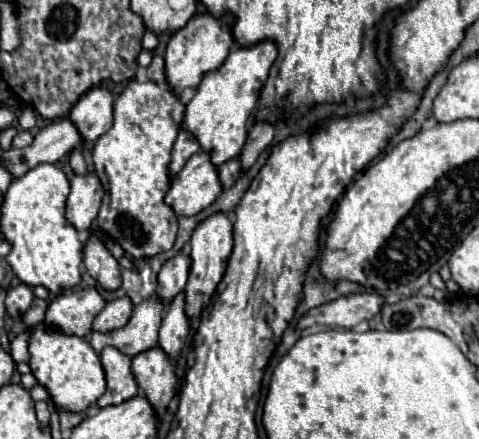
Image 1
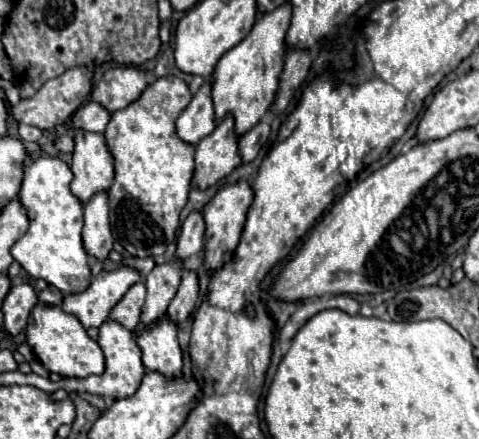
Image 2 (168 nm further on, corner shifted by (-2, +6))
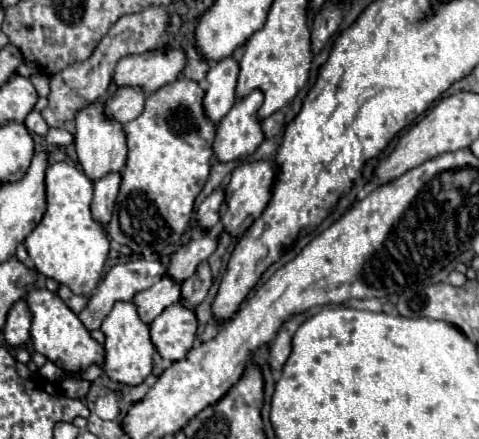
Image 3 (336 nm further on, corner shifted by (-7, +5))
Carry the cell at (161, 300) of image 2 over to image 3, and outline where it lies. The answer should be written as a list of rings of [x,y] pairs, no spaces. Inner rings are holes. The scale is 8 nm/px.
[[[204,231],[198,237],[192,237],[184,247],[180,247],[168,263],[168,277],[172,277],[174,281],[182,283],[188,277],[192,277],[192,273],[196,273],[196,267],[206,261],[216,249],[216,239]]]

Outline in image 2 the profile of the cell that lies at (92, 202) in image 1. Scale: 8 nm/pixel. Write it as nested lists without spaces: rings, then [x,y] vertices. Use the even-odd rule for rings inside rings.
[[[75,132],[75,150],[71,172],[75,174],[71,182],[71,192],[85,204],[95,192],[101,192],[113,184],[115,168],[113,154],[105,142],[103,134],[97,132]]]

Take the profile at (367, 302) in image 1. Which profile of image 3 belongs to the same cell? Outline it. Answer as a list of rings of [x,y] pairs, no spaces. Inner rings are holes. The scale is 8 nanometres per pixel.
[[[302,313],[302,315],[296,315],[296,317],[288,319],[288,321],[280,327],[276,339],[274,339],[272,345],[270,345],[272,371],[280,371],[280,369],[284,367],[284,363],[286,363],[290,351],[292,351],[292,337],[294,337],[296,329],[304,323],[304,319],[306,319],[306,315]]]

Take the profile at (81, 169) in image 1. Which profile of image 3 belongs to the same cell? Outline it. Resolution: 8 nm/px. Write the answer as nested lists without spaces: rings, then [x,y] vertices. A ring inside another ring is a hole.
[[[50,129],[46,135],[46,141],[52,145],[58,145],[58,147],[68,147],[74,143],[74,135],[64,129]]]

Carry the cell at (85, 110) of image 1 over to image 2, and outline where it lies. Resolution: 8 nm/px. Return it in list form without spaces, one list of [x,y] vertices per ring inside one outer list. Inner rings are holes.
[[[115,66],[101,74],[91,92],[91,100],[99,100],[99,104],[115,112],[135,102],[145,88],[147,88],[145,70],[135,66]]]

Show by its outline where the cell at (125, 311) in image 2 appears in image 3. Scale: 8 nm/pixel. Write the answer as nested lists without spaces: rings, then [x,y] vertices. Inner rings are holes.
[[[164,277],[144,293],[136,293],[132,303],[138,309],[140,321],[150,325],[154,317],[158,317],[166,307],[178,303],[178,299],[180,299],[180,285],[174,279]]]

